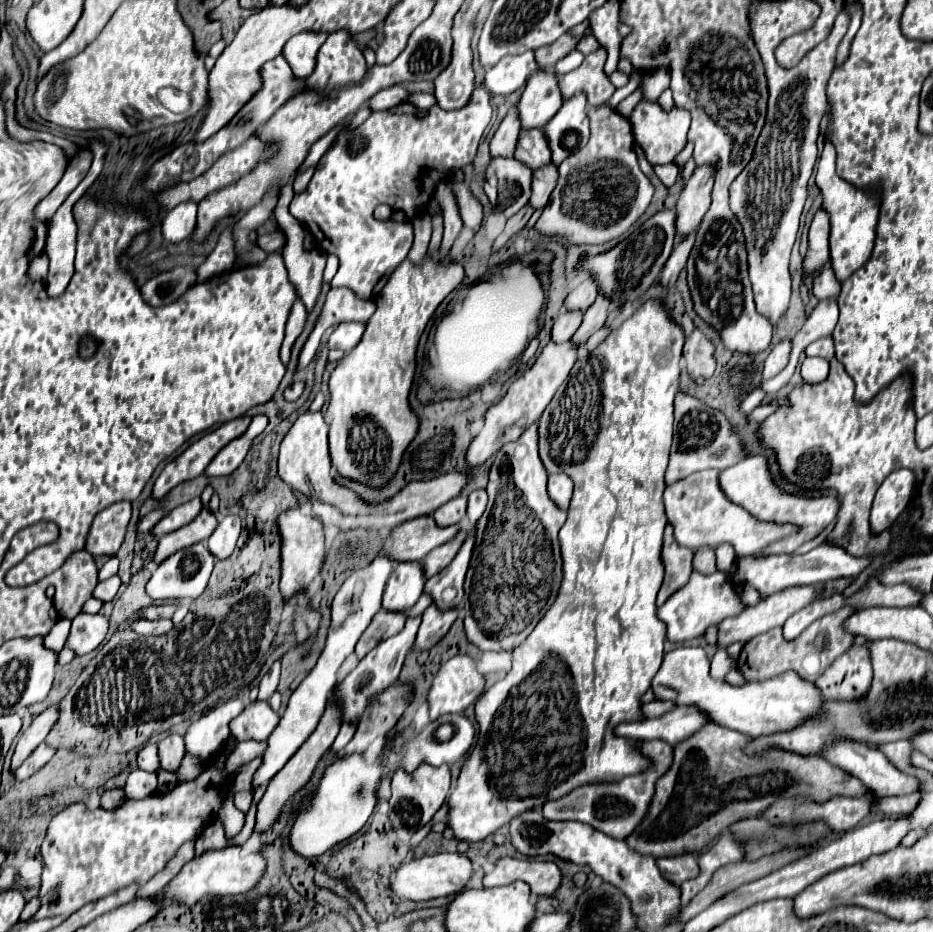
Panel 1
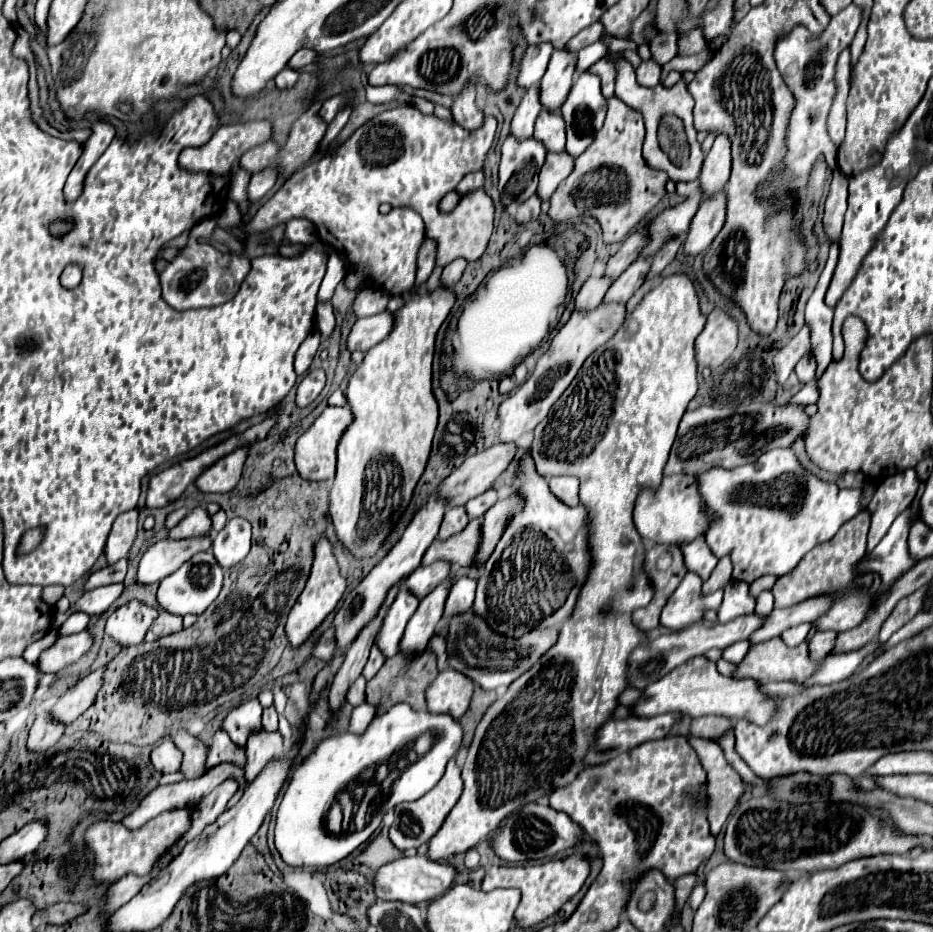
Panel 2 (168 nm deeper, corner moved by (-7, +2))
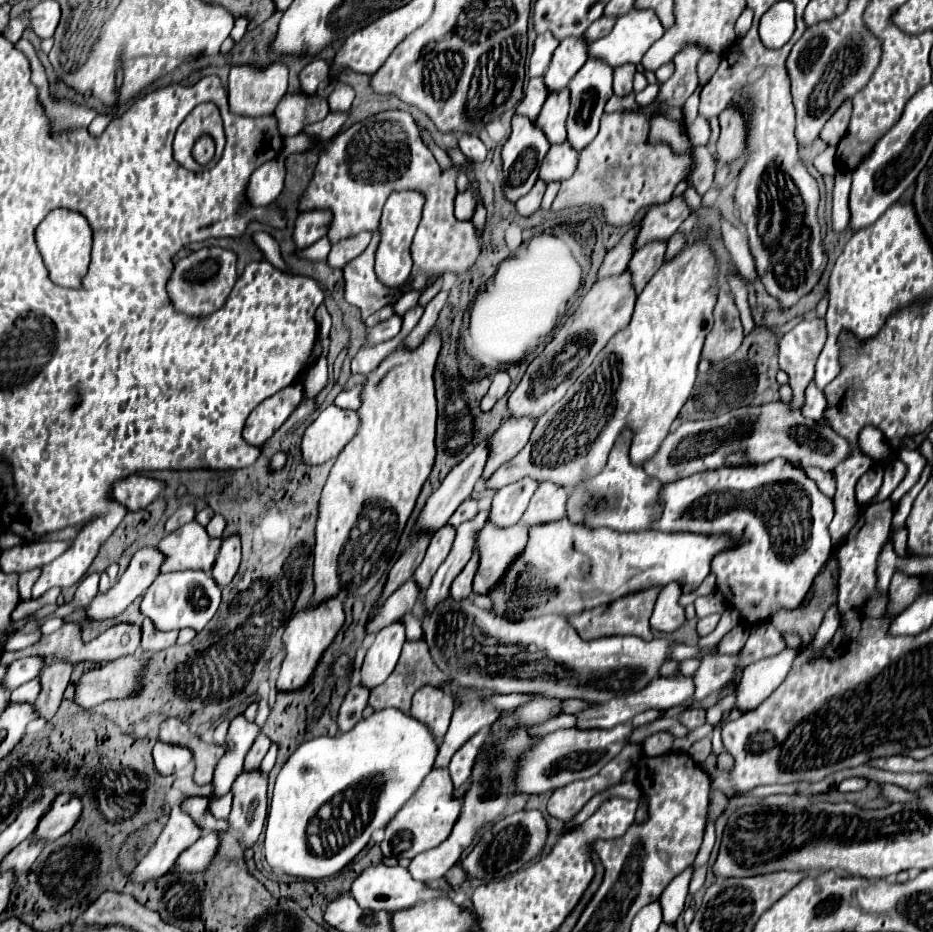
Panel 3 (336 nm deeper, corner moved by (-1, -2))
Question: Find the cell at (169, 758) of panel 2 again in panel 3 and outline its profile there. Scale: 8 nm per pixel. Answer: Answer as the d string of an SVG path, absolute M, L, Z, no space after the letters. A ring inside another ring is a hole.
M157 741L153 747L153 759L161 775L173 775L191 761L191 751L181 745L169 745L169 743Z

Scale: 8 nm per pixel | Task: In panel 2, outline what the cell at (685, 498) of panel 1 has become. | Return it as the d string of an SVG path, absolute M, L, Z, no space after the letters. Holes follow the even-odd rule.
M685 473L663 477L657 489L641 489L633 509L635 529L641 535L643 543L649 545L659 545L659 543L675 545L679 541L691 541L691 537L703 535L703 529L707 527L709 519L711 515L705 513L703 503L699 501L697 479Z

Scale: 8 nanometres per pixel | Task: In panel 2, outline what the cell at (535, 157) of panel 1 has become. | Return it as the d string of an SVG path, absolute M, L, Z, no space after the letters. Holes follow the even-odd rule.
M543 109L535 123L535 137L547 145L547 151L565 151L565 121L561 111Z

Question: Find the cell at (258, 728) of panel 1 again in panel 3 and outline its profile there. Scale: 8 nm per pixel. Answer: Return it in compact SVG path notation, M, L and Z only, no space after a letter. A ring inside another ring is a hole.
M261 769L241 771L231 787L233 811L229 825L243 831L243 847L251 847L261 831L267 817L267 775Z

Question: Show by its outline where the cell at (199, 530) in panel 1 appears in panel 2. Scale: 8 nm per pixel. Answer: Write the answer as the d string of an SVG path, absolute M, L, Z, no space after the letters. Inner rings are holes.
M207 535L199 539L183 539L183 541L173 541L173 539L157 541L143 553L137 567L135 583L137 585L159 583L169 573L179 569L179 565L183 565L195 553L209 549L211 549L211 539Z

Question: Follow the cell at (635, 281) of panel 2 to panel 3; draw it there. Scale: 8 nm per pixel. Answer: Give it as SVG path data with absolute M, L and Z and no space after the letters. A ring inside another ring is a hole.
M653 241L641 247L635 255L633 261L629 261L627 271L631 273L633 281L633 291L639 295L647 281L657 273L657 269L663 265L663 253L665 253L667 243L665 241Z

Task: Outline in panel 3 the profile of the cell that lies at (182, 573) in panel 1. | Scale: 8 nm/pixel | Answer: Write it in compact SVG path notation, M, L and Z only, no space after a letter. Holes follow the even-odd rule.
M185 569L185 571L161 573L143 597L141 613L149 617L161 631L173 631L173 629L179 631L183 627L201 631L215 615L219 601L221 601L221 587L217 585L217 581L213 581L211 573L205 573L201 569Z

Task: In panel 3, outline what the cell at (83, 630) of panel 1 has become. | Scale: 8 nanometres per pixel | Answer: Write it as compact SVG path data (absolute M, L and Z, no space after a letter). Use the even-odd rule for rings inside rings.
M33 655L33 657L23 657L23 659L17 659L9 665L9 671L3 679L3 685L13 691L17 689L19 685L35 679L37 675L41 675L41 669L45 667L45 663L49 663L45 657L41 655Z

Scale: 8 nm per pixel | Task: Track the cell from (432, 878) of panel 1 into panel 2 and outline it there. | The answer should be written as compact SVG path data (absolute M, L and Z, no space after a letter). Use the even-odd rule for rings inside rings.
M401 857L387 865L383 865L373 881L377 899L383 901L405 901L411 905L419 905L443 895L455 879L455 869L447 863L435 863L427 857Z

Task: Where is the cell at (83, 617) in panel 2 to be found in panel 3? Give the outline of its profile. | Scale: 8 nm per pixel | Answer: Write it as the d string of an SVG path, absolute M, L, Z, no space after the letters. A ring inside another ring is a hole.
M37 631L37 633L29 633L29 635L17 633L17 635L13 635L13 637L5 643L5 651L19 651L19 649L31 647L31 645L35 645L39 639L41 639L41 633L39 633L39 631Z

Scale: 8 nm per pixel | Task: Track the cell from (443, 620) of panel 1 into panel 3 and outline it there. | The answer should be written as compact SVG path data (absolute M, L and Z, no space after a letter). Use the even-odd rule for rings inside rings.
M473 555L473 559L465 565L461 575L453 581L453 585L451 585L451 597L453 599L469 599L471 597L471 593L473 593L471 583L473 583L475 571L477 571L477 555Z

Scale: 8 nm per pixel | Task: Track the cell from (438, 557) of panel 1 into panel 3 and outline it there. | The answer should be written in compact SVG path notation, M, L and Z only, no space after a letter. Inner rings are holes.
M407 581L401 585L375 613L375 617L367 623L367 633L377 633L377 629L387 627L389 623L401 619L405 613L413 611L421 597L421 589L417 589L417 581Z

